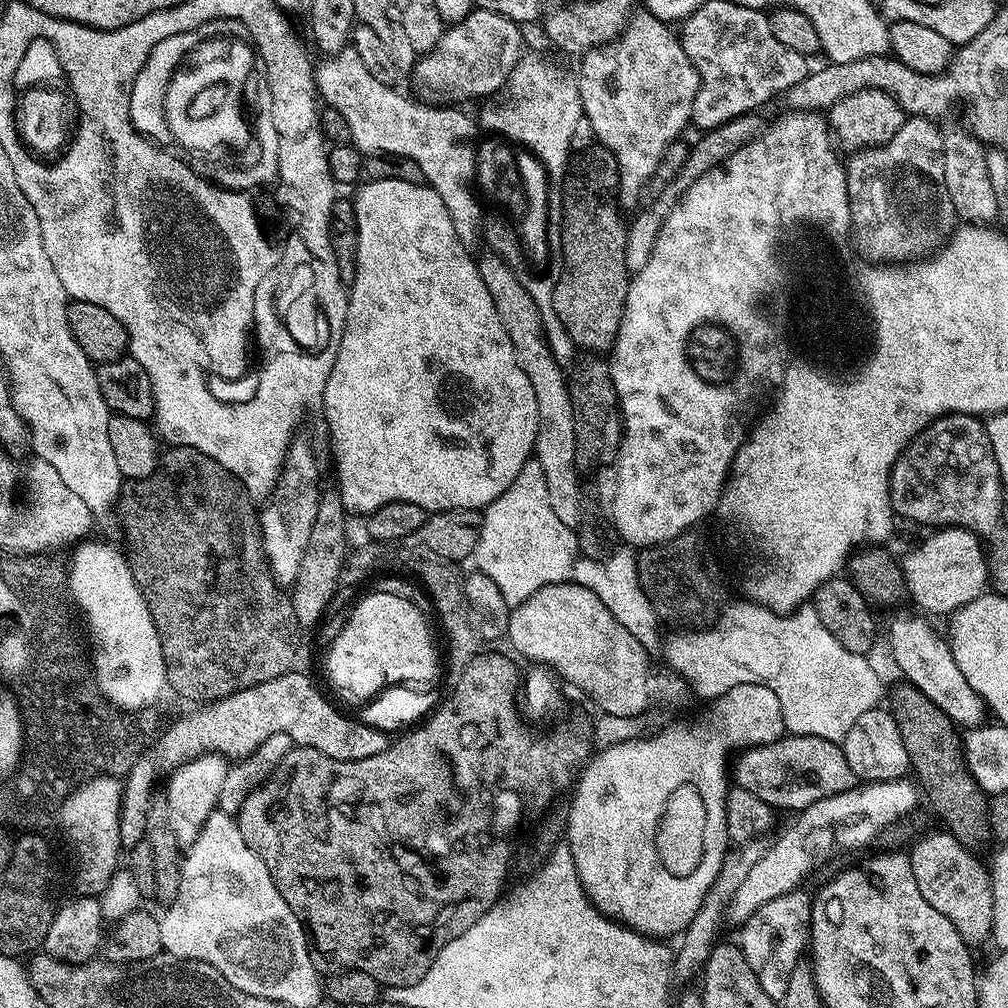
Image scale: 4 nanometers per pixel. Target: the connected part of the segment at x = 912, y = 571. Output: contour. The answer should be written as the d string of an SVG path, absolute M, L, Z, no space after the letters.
M942 528L931 534L908 557L903 557L904 582L907 595L912 595L921 613L947 617L966 602L985 595L990 584L990 556L981 537L968 528Z

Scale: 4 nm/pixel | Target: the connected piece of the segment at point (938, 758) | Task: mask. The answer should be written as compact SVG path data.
M900 682L893 690L890 711L896 720L898 734L902 734L902 742L906 745L911 771L914 776L916 772L915 779L922 788L924 783L926 804L928 800L929 806L940 815L944 823L941 825L951 832L955 840L959 840L965 848L979 850L992 836L990 804L985 793L968 773L964 763L962 736L957 725L946 714L942 714L942 710L938 710L930 698L926 698L922 690L907 682Z

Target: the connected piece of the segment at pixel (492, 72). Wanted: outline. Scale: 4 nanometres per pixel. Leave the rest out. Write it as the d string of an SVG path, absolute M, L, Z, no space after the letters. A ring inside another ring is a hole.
M473 7L462 22L450 24L445 27L442 38L438 38L436 45L417 59L416 65L410 70L412 80L424 92L437 92L440 96L445 96L445 101L460 102L456 100L470 100L474 96L492 96L499 88L503 89L507 85L510 73L515 70L517 64L522 59L524 48L524 36L521 25L515 20L506 18L494 10Z

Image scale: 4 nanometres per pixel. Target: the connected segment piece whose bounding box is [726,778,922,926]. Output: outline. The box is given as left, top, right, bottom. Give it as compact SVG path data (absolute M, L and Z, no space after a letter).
M911 779L899 780L874 780L871 782L857 783L856 787L846 790L842 794L834 794L830 798L822 798L810 806L799 809L796 821L773 842L770 848L765 847L760 853L758 862L750 868L750 874L746 874L742 886L732 896L732 903L728 905L726 913L727 923L735 926L743 926L744 923L764 904L788 898L792 891L835 850L836 844L840 848L860 848L868 844L883 828L896 823L900 816L908 816L916 808L916 803L921 803L922 796L917 785Z

